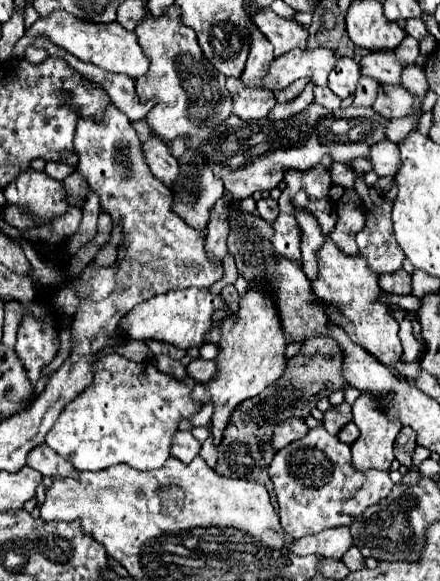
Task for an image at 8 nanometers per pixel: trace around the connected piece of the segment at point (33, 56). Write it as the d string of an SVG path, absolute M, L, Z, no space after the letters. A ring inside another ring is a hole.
M27 47L27 53L25 53L25 59L33 65L39 65L43 63L47 57L47 51L45 49L37 49L37 47Z

